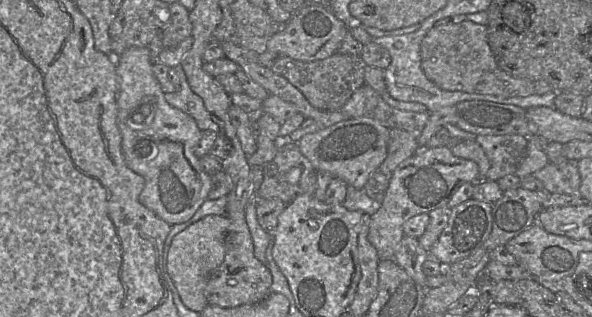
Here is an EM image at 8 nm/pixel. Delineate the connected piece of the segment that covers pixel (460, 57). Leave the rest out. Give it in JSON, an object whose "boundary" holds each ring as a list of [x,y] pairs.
{"boundary":[[[469,20],[435,25],[421,42],[421,68],[431,82],[446,91],[505,98],[542,95],[554,91],[545,81],[514,77],[503,71],[489,46],[487,26]]]}

